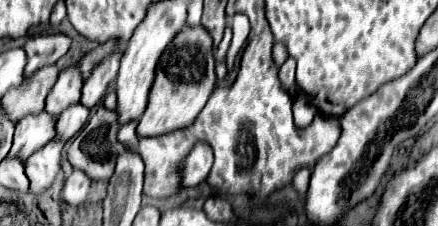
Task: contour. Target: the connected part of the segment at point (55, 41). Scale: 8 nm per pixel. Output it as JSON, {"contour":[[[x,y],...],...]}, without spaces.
{"contour":[[[47,34],[47,36],[37,36],[29,38],[27,44],[23,46],[27,52],[27,68],[25,76],[31,76],[35,70],[55,64],[71,46],[71,38],[65,34]]]}

